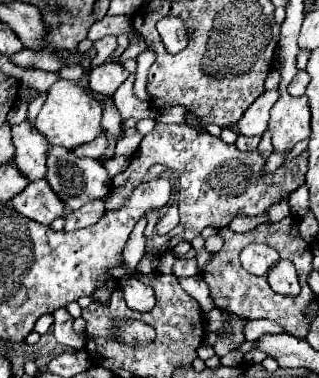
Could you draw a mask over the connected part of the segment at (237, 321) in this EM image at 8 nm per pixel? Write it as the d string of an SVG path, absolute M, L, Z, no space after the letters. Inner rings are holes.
M229 316L227 322L231 322L231 336L223 336L225 328L219 330L219 338L215 342L215 354L217 356L225 356L229 354L231 350L235 350L239 344L245 342L245 336L243 336L243 318L241 316Z

